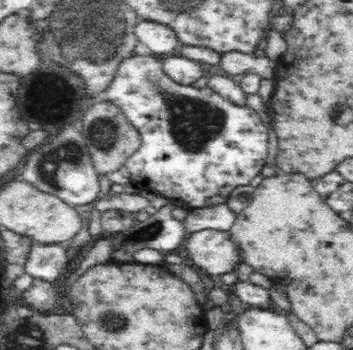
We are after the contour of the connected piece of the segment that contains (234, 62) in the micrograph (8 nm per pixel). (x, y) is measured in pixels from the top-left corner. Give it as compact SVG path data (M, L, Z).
M226 51L220 53L220 69L231 76L240 73L257 73L262 78L273 78L276 61L272 61L268 56L254 55L242 51Z

